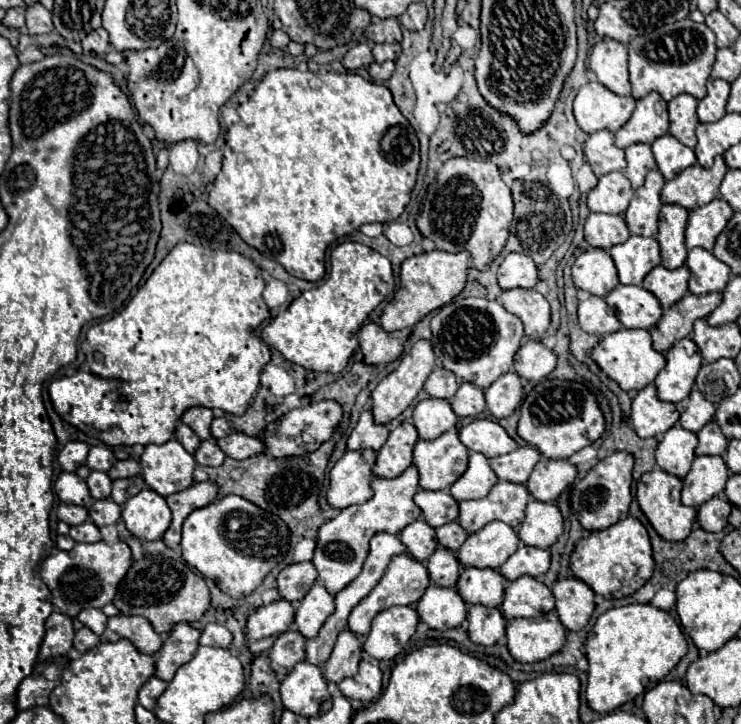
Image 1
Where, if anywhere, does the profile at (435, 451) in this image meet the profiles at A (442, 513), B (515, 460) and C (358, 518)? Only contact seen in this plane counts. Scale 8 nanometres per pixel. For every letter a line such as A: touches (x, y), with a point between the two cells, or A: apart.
A: touches (434, 490)
B: apart
C: touches (418, 474)

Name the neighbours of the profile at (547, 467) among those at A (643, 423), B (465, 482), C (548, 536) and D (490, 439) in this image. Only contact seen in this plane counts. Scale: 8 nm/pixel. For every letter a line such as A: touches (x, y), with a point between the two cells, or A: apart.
A: apart
B: apart
C: touches (543, 500)
D: apart

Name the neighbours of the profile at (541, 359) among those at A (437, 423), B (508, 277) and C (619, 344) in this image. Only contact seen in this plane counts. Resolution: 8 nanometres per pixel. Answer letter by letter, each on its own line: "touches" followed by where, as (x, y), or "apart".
A: apart
B: apart
C: apart

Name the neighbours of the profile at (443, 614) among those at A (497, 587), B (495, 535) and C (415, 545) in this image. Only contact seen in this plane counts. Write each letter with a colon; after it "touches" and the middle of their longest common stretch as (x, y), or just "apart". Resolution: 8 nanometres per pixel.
A: touches (461, 595)
B: apart
C: apart

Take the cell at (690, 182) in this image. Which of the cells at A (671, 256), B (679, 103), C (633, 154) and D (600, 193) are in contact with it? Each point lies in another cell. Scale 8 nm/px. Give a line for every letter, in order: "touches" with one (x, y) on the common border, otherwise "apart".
A: touches (677, 204)
B: apart
C: apart
D: apart

